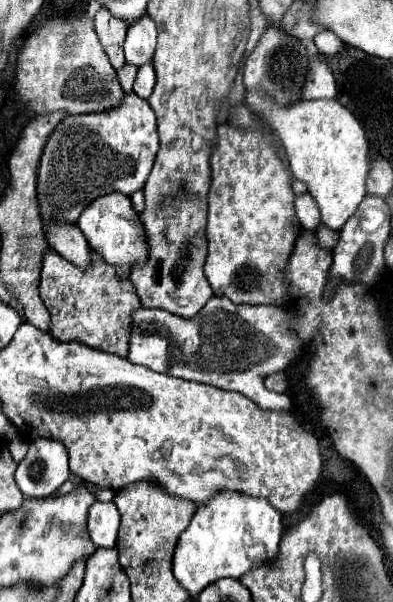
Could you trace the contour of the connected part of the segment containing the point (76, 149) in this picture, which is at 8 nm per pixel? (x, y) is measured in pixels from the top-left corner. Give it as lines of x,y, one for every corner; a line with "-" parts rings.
136,93
126,95
120,107
104,113
68,115
50,135
40,161
38,203
42,219
76,223
84,207
100,195
112,191
132,195
142,191
156,153
156,117
148,101
140,99

